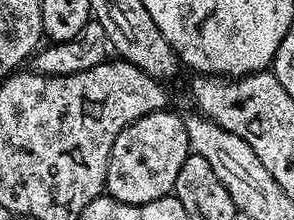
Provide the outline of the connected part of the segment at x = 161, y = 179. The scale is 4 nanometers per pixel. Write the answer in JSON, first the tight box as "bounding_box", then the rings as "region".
{"bounding_box":[106,110,189,204],"region":[[[160,110],[152,116],[137,118],[137,122],[117,134],[111,151],[111,165],[107,167],[106,187],[114,200],[126,204],[144,204],[172,195],[181,162],[185,162],[189,149],[184,117],[170,112]]]}

